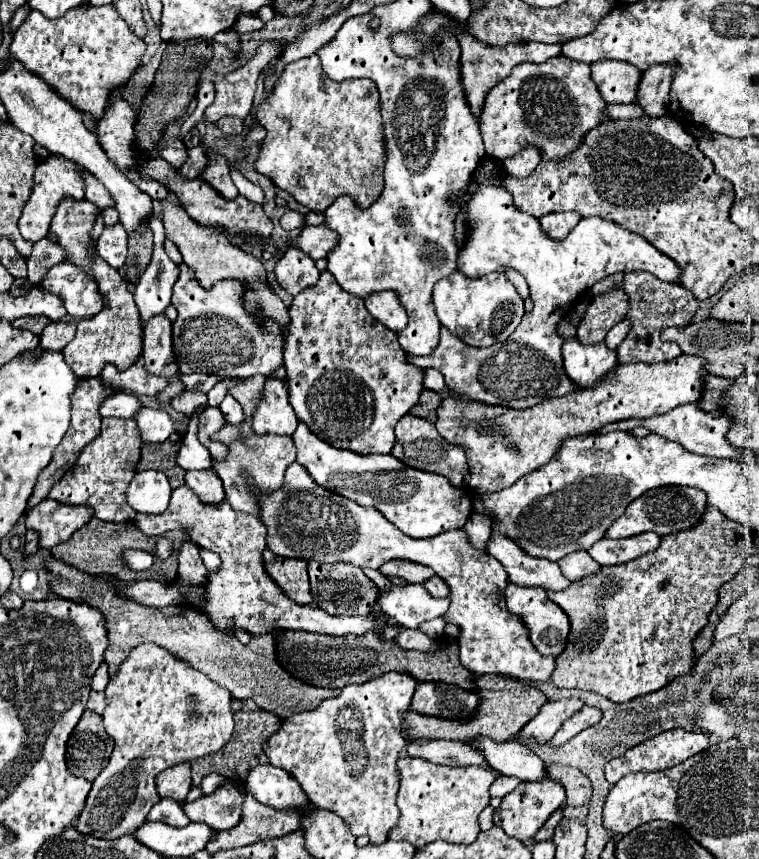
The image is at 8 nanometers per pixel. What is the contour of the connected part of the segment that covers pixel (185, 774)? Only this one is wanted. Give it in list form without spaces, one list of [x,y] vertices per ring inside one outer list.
[[[178,764],[174,768],[164,770],[160,776],[156,776],[156,790],[160,798],[172,798],[180,804],[184,804],[186,794],[190,790],[190,764]]]

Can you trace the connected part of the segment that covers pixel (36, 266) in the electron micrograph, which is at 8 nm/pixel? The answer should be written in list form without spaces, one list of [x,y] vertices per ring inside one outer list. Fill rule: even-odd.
[[[42,238],[34,244],[32,256],[28,258],[28,280],[32,286],[38,286],[40,280],[48,274],[48,268],[66,260],[66,252],[58,244],[50,244],[48,238]]]

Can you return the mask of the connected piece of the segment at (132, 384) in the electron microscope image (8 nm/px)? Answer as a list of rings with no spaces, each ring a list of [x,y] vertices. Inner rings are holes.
[[[140,362],[134,364],[134,366],[130,366],[124,372],[116,370],[116,366],[112,366],[112,364],[106,364],[106,368],[102,370],[100,378],[104,380],[104,384],[114,386],[114,388],[120,388],[120,390],[130,392],[130,394],[156,396],[156,394],[160,394],[168,386],[168,380],[166,378],[148,374],[146,368]]]

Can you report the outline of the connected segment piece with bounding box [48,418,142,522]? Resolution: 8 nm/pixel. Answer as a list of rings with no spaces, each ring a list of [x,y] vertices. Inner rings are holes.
[[[102,418],[100,436],[80,452],[76,464],[48,492],[48,498],[70,506],[88,504],[96,510],[96,518],[104,522],[134,520],[136,512],[126,502],[126,488],[136,474],[141,448],[142,436],[134,419]]]

